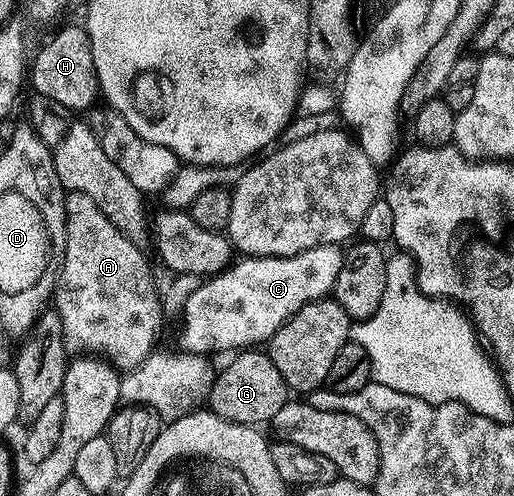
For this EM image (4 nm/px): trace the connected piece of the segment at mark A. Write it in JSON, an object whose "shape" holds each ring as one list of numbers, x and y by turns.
{"shape":[[69,191,66,195,66,247,64,248,64,256,62,257,62,268,58,275,58,284,56,293,52,298,53,309,58,311,62,327,64,328,64,340,66,341,67,351,77,353,82,356,97,356,99,359,105,359,111,366,119,371,127,372,137,368,141,362,145,361,151,353,156,349,154,341,158,338,158,329,162,326,162,302,158,299,158,290,154,287,154,274,150,271,150,266,146,263,146,258,142,255,143,247,132,239,126,238,116,228,116,224,112,224,112,220,108,220,108,216,104,216,104,212,100,212,100,208,96,204,96,200,92,200,92,196,88,196,85,192]]}

